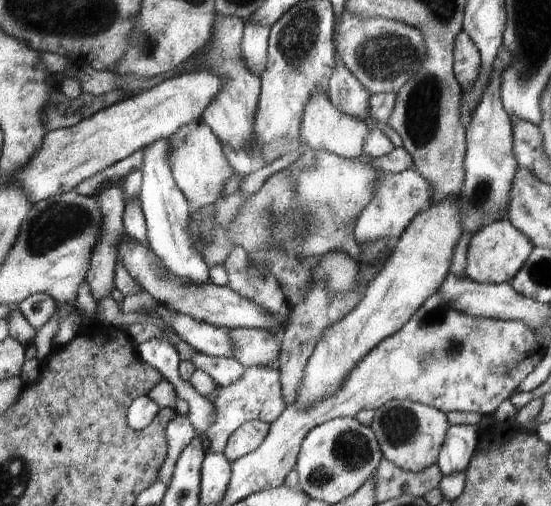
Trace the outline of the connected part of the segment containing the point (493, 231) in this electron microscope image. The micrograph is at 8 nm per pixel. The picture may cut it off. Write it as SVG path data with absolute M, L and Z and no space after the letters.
M507 219L496 221L475 232L467 250L467 277L482 284L511 283L535 246Z

